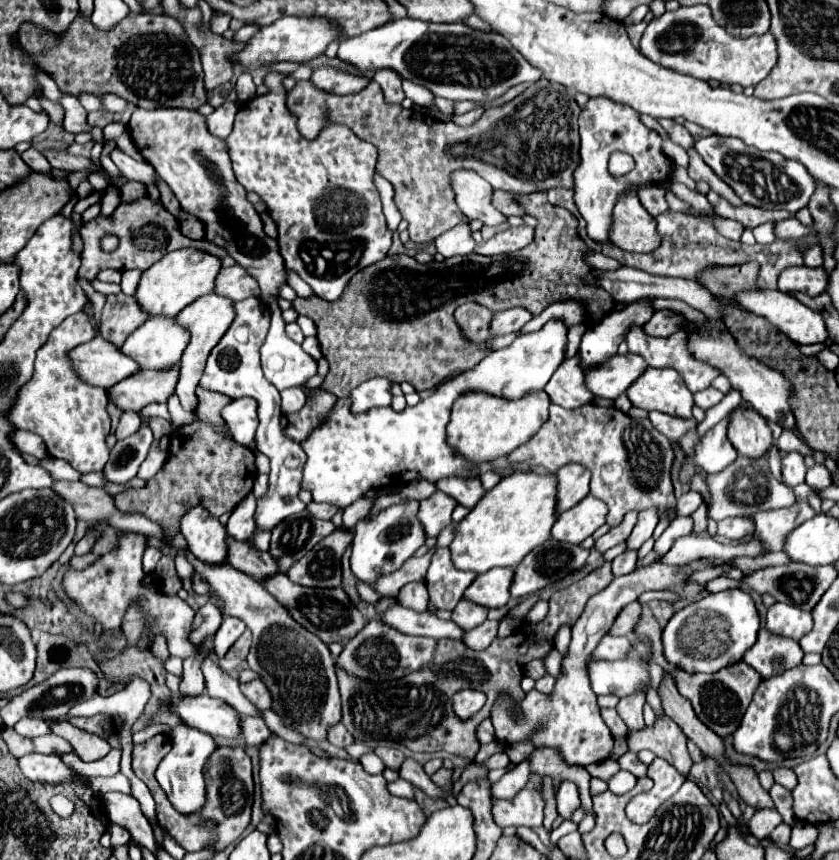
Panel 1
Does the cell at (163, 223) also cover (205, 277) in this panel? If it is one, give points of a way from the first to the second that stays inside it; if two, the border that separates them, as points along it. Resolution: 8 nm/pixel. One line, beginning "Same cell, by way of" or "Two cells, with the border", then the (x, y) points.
Two cells, with the border (142, 272), (148, 271), (166, 254), (172, 253), (177, 249), (198, 249), (209, 252), (211, 255), (219, 256), (222, 259)

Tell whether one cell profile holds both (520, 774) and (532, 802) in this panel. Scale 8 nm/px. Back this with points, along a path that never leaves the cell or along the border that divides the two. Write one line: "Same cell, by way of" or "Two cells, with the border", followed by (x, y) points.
Two cells, with the border (491, 794), (493, 794), (495, 797), (498, 797), (499, 799), (511, 800), (521, 789), (523, 789), (523, 787), (527, 784), (529, 777), (532, 774)

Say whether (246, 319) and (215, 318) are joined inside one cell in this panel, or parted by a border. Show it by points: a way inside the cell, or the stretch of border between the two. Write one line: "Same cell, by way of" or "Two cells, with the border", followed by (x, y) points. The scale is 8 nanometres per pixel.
Two cells, with the border (199, 386), (199, 381), (203, 376), (207, 359), (213, 347), (219, 343), (235, 320), (234, 302)

